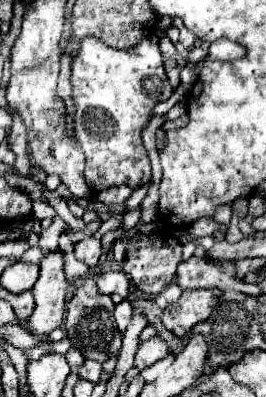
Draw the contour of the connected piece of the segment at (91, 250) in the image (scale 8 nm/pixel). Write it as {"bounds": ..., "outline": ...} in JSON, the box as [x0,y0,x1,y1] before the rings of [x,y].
{"bounds":[74,237,102,267],"outline":[[[86,237],[86,239],[78,241],[78,243],[74,245],[74,253],[76,253],[76,259],[84,261],[88,267],[98,265],[98,257],[100,257],[100,253],[102,253],[102,249],[100,249],[100,239],[96,239],[96,237]]]}

